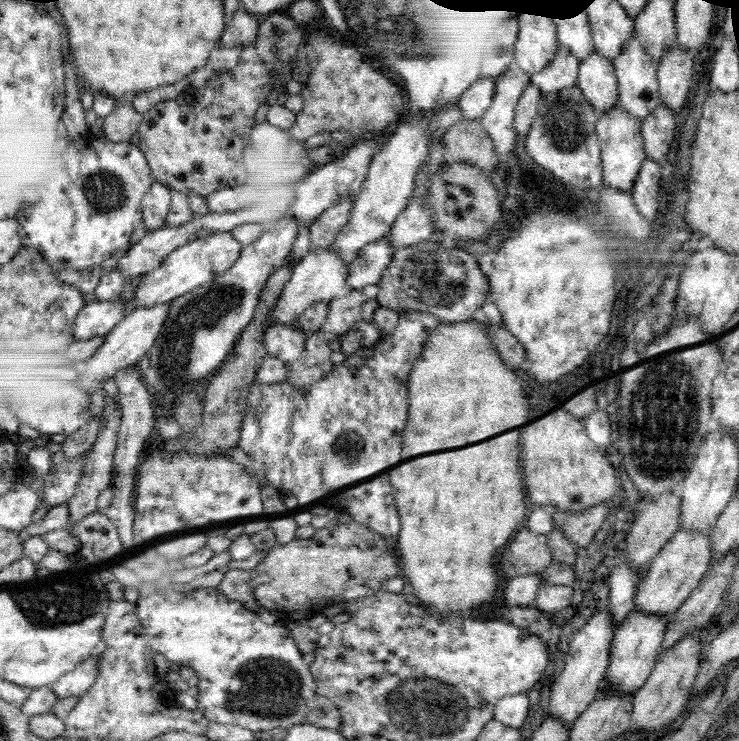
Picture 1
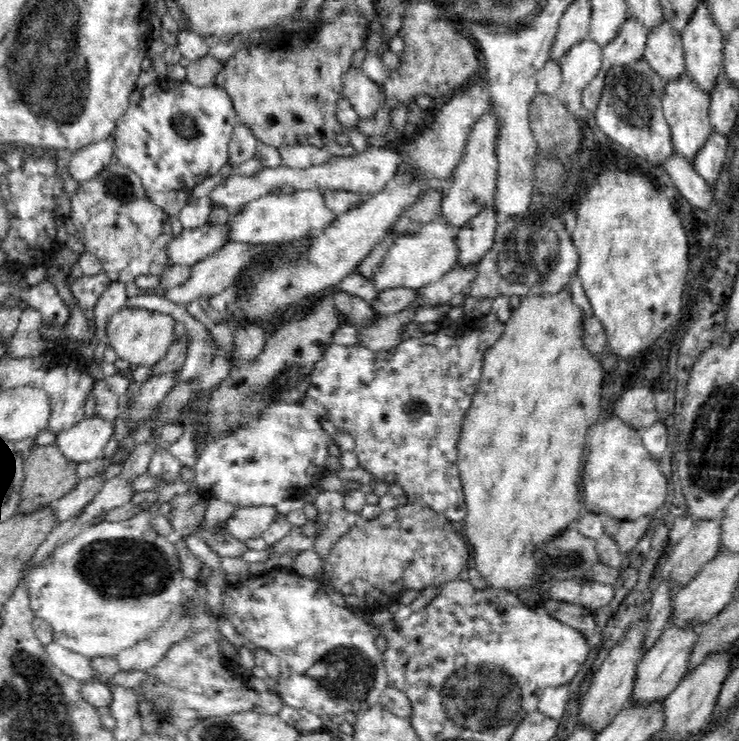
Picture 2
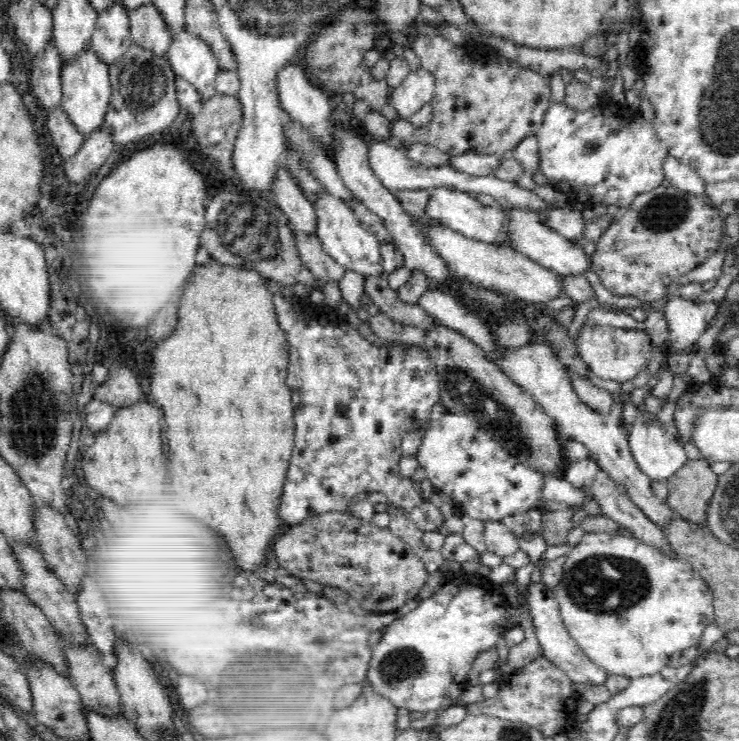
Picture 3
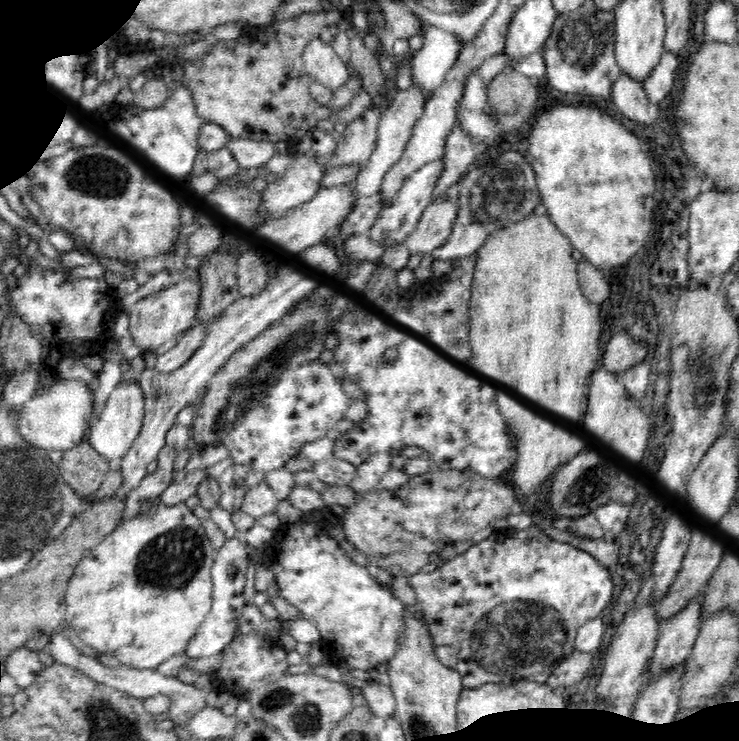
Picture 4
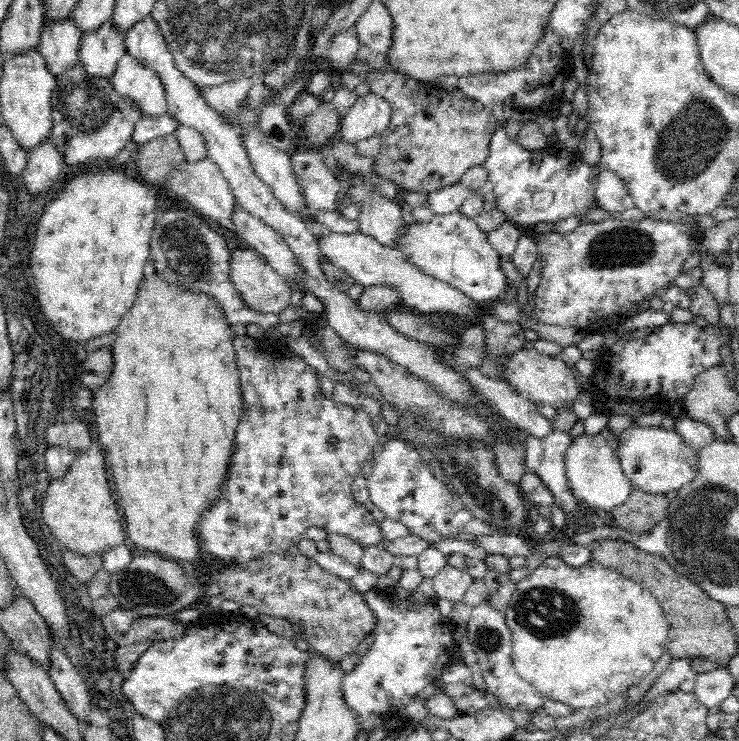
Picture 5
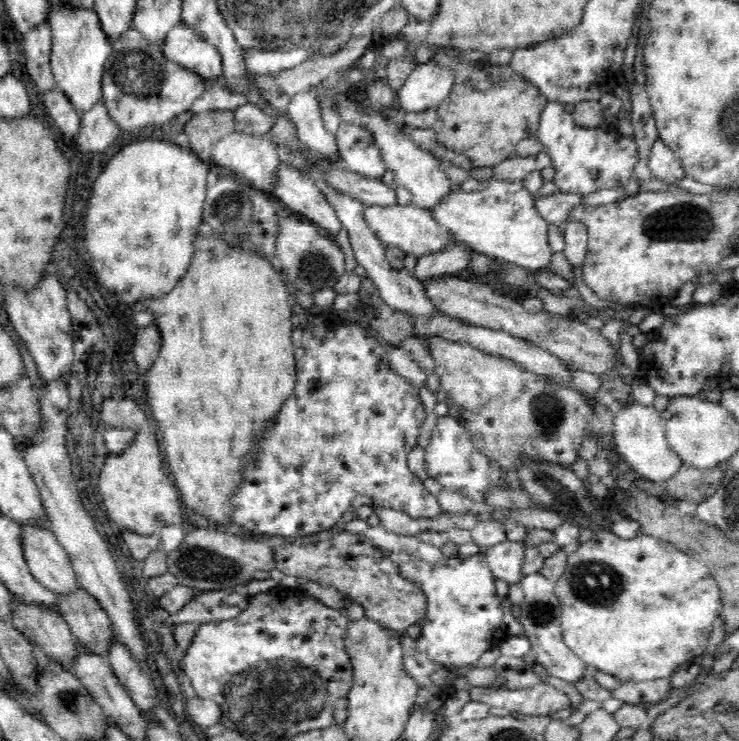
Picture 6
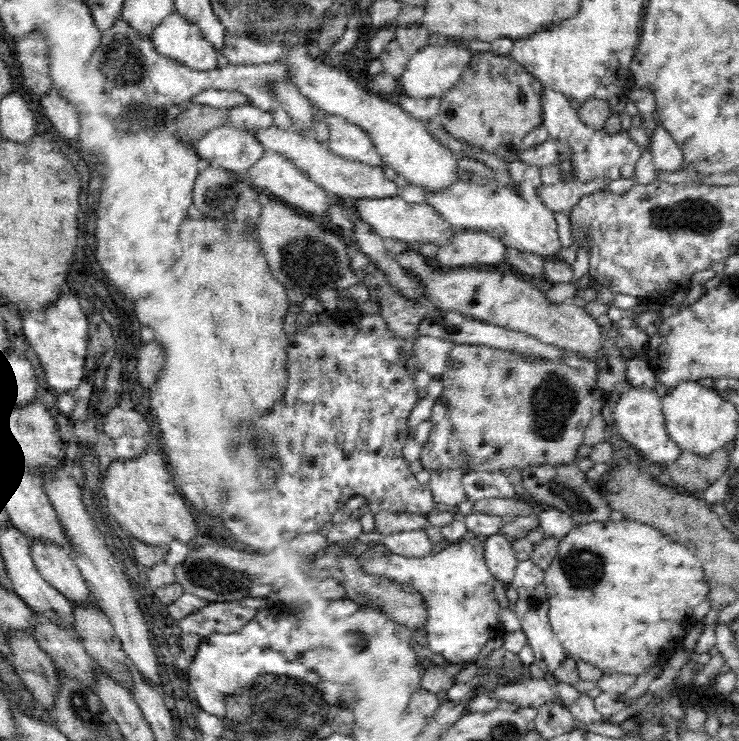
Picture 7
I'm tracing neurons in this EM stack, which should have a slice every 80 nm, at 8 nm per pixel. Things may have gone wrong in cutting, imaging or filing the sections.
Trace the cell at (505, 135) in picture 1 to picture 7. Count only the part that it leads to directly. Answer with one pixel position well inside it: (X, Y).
(178, 38)

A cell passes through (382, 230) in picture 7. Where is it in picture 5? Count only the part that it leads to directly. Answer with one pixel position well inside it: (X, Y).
(369, 263)

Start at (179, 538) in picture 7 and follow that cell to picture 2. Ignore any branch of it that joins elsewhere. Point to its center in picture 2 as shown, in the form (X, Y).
(621, 477)

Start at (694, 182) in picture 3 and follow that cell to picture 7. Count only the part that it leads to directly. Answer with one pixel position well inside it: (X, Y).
(667, 156)

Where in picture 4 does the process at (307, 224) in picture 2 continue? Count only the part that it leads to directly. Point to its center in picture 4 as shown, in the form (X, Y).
(300, 182)

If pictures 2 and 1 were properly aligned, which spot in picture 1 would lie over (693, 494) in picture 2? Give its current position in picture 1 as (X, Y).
(639, 489)

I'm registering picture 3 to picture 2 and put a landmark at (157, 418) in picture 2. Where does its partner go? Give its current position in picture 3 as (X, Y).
(592, 431)

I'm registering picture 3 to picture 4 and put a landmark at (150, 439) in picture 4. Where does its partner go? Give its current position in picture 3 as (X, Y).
(618, 468)

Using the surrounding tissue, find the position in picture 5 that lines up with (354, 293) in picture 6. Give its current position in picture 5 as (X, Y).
(301, 322)

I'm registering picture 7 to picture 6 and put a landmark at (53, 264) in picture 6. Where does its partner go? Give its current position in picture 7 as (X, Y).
(63, 272)

